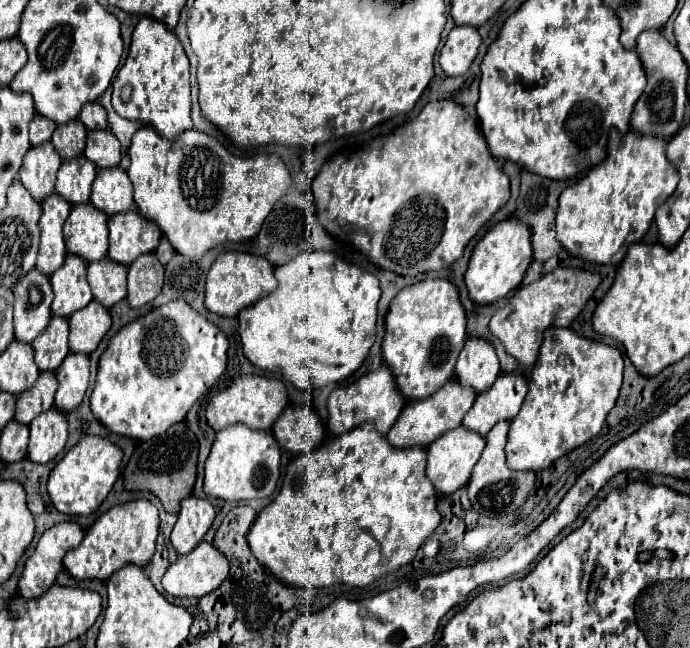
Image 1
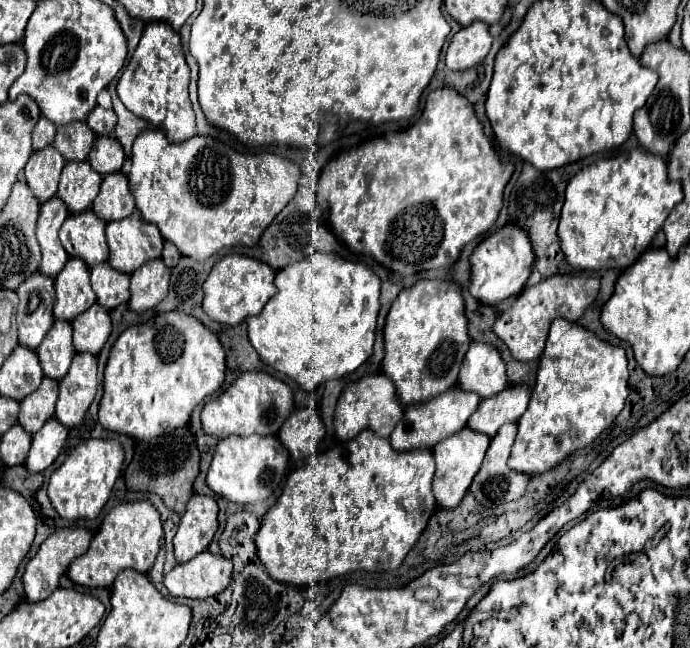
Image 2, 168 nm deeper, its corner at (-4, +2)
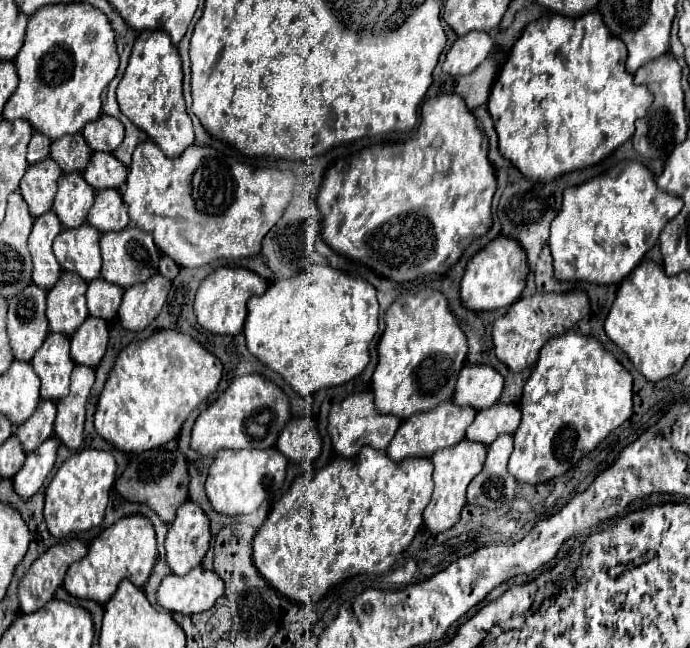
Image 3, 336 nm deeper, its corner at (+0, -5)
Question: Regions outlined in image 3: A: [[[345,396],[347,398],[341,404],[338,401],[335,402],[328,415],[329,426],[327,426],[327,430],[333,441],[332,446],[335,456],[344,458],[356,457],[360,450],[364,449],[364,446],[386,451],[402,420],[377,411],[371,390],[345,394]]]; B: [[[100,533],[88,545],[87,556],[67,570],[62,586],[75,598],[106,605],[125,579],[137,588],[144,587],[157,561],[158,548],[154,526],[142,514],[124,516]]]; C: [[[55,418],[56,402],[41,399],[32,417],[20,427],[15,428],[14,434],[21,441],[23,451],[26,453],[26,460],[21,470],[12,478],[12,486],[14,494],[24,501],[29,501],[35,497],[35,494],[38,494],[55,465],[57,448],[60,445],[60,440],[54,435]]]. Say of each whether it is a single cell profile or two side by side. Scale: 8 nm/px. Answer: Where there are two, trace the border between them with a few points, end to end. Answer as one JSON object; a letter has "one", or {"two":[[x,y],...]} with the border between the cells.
{"A":"one","B":"one","C":{"two":[[53,436],[46,438],[35,449],[26,453]]}}

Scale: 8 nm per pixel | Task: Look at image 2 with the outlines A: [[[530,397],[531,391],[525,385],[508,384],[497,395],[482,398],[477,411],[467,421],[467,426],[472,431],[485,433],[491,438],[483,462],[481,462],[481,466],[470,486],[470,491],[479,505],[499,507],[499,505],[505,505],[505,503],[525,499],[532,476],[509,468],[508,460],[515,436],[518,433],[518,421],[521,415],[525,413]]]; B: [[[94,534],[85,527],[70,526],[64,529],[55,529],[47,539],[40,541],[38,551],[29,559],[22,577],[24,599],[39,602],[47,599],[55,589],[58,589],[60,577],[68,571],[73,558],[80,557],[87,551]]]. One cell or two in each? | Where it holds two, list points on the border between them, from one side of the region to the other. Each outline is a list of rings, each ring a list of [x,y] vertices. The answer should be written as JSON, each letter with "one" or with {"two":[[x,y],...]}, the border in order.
{"A":{"two":[[517,424],[515,422],[506,422],[490,437]]},"B":"one"}

